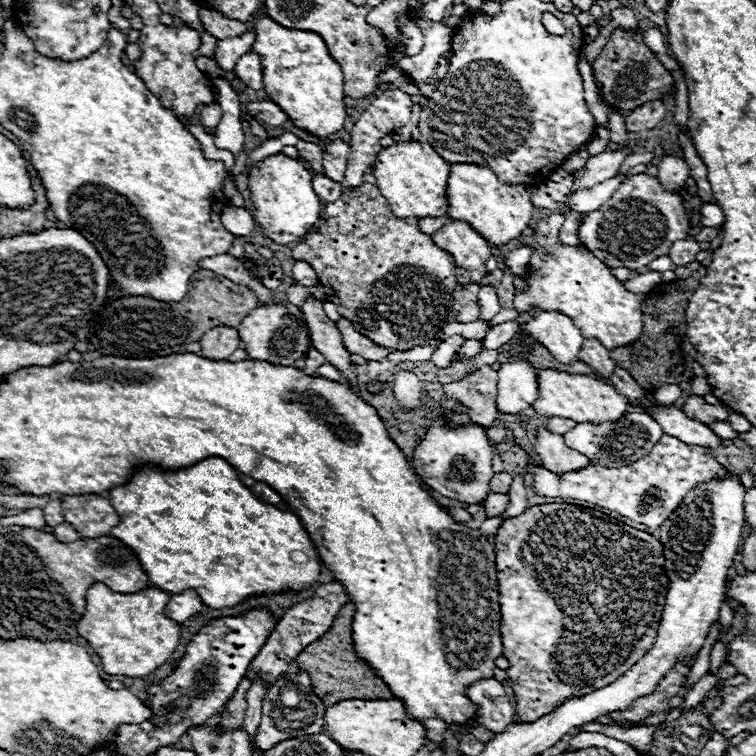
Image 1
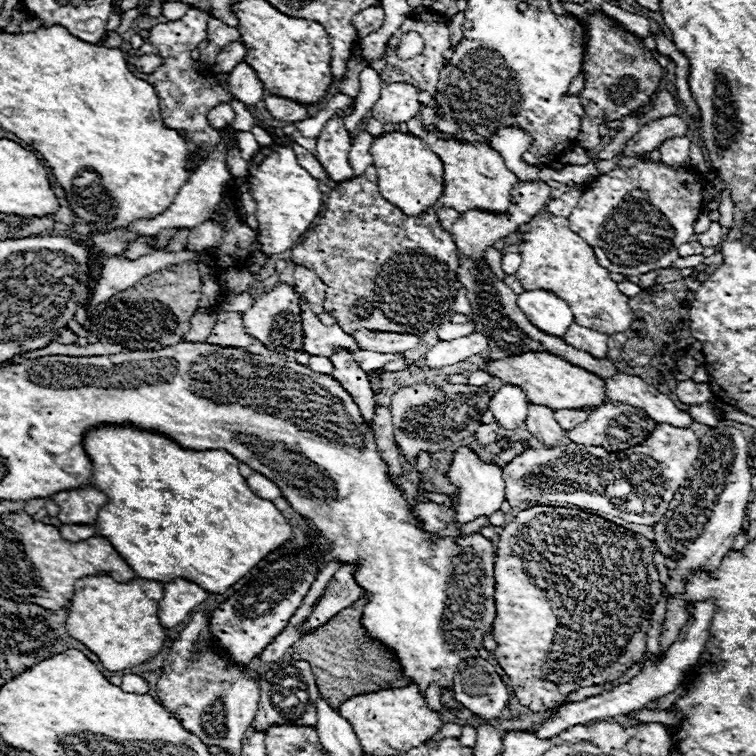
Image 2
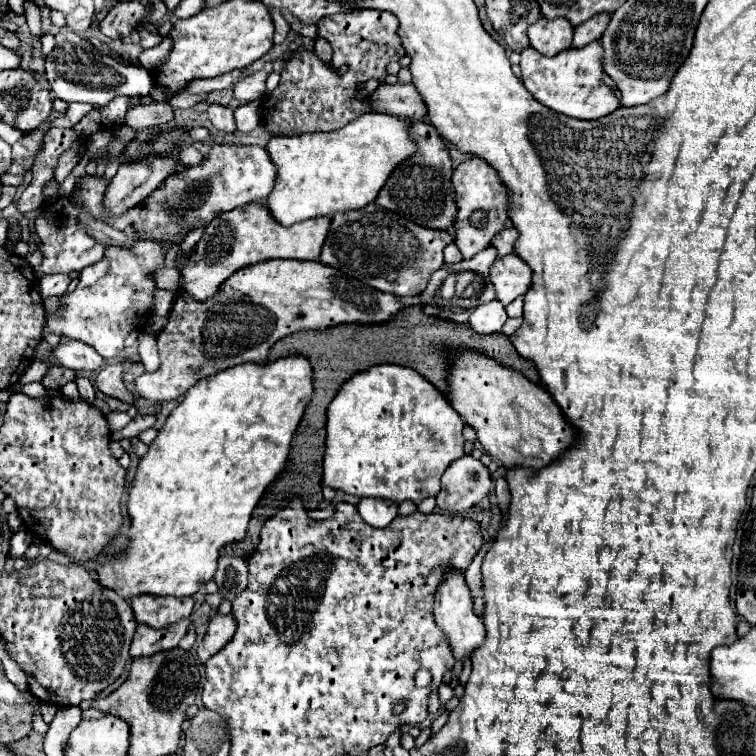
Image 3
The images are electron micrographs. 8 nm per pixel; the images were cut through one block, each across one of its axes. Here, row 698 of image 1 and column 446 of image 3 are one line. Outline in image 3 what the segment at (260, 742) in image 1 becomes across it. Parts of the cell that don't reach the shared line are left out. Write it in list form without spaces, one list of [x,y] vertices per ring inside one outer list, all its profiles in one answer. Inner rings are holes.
[[[486,248],[472,256],[470,260],[462,260],[458,264],[444,264],[440,270],[436,270],[428,278],[428,286],[424,292],[420,292],[420,306],[426,316],[438,318],[438,320],[450,320],[456,324],[468,322],[468,316],[474,308],[478,308],[484,302],[494,300],[494,288],[488,280],[490,266],[496,262],[496,248]]]

